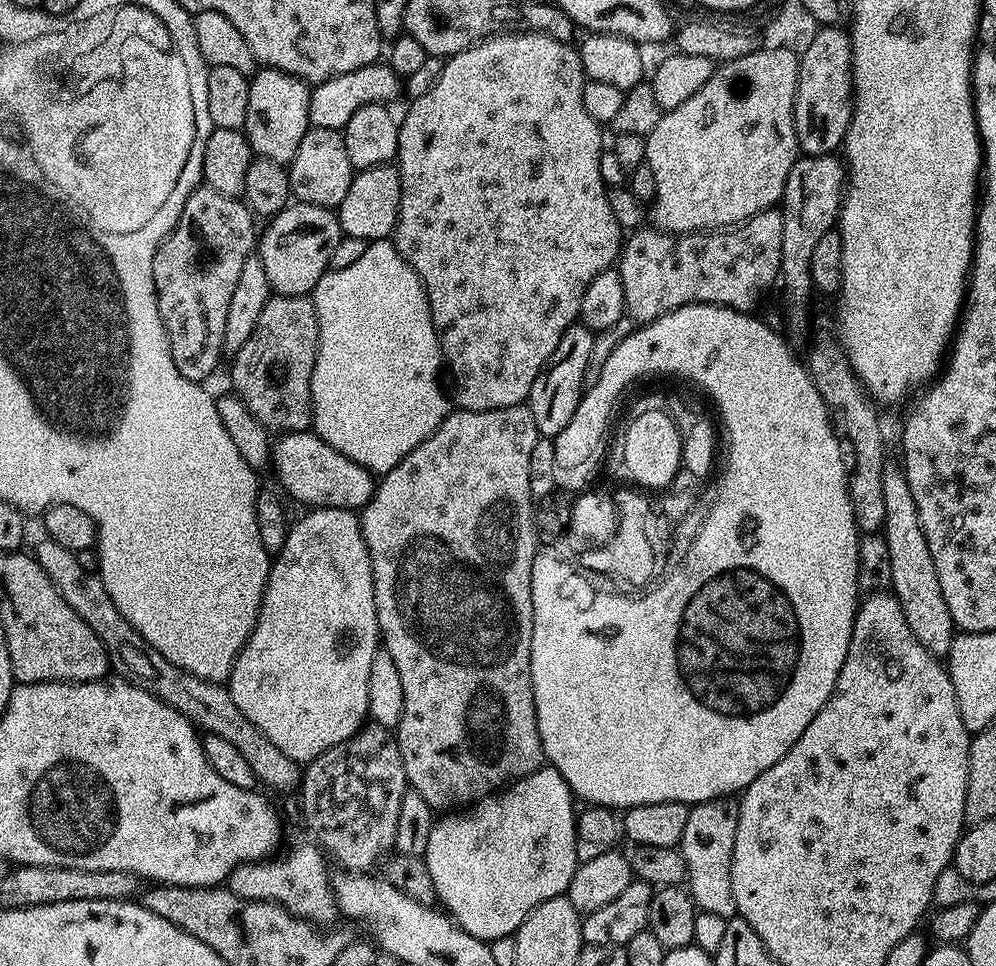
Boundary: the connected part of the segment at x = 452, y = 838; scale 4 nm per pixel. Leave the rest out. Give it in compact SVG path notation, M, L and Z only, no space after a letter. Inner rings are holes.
M542 766L534 774L524 776L520 780L513 780L511 784L503 787L498 792L493 792L490 796L483 796L477 800L467 810L456 810L433 823L430 830L430 842L426 842L426 850L422 859L426 862L426 870L430 870L430 878L434 880L434 890L436 891L437 901L442 905L443 911L451 916L466 934L485 942L500 940L503 936L511 937L522 926L522 922L542 902L550 902L550 898L565 895L570 886L570 882L576 873L578 863L575 852L575 834L577 822L577 809L572 809L574 797L566 778L558 774L558 770L551 766Z

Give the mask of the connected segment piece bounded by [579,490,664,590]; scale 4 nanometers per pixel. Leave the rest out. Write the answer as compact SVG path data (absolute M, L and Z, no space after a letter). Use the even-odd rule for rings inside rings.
M620 490L614 494L617 505L616 538L610 540L607 546L589 547L588 551L581 556L579 567L582 570L594 570L598 562L602 562L621 585L628 584L634 587L631 589L638 590L647 587L660 569L664 522L658 520L656 526L656 518L648 510L649 497L641 491L635 491Z

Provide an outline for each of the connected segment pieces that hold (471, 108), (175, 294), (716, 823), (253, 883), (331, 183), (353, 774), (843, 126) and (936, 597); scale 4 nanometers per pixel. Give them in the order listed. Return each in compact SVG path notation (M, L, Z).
M544 32L489 36L479 44L447 57L438 82L434 82L426 94L415 97L404 120L402 116L399 121L396 160L400 169L400 209L394 243L398 254L402 254L424 283L432 321L440 334L440 350L456 379L454 404L457 409L481 412L525 403L530 386L534 386L534 378L538 378L544 363L550 354L554 354L558 342L562 342L562 334L571 324L577 323L586 286L590 286L602 270L617 263L622 247L622 229L618 218L614 218L614 210L610 210L609 189L599 172L600 153L606 148L604 136L600 133L603 132L602 125L594 122L594 118L586 114L586 106L582 106L585 79L579 51L567 40L550 38Z
M198 186L186 200L186 206L178 218L172 233L158 246L154 254L154 290L158 298L158 310L166 326L174 366L182 378L197 382L207 381L207 376L220 364L225 355L226 314L230 310L230 297L238 274L242 274L242 262L253 255L258 240L258 228L252 225L253 213L243 199L226 194L207 186Z
M732 798L707 800L691 805L686 818L686 830L678 845L686 862L686 891L697 909L706 914L718 914L729 921L737 915L734 886L730 878L730 862L734 858L734 834L738 830L739 803Z
M309 842L296 844L285 856L279 856L239 864L228 876L226 887L247 900L268 900L271 904L281 904L290 914L310 920L317 926L331 925L335 921L332 919L337 919L338 909L325 853L315 843Z
M309 127L302 143L298 145L298 154L294 154L287 170L288 185L292 188L292 196L299 203L339 209L342 198L346 198L346 190L350 190L354 175L350 154L346 154L343 131L339 128Z
M368 722L360 727L350 738L346 738L346 742L338 742L338 746L326 750L326 754L322 754L316 760L311 761L311 763L303 769L302 779L298 789L298 797L300 796L300 804L304 807L304 820L308 823L309 830L316 835L316 837L314 837L315 843L319 845L333 861L336 859L337 862L340 863L339 867L341 869L368 874L373 871L372 867L374 867L376 863L377 867L377 865L393 851L396 843L396 831L398 830L398 809L402 807L402 798L405 792L409 791L409 788L410 785L406 778L406 770L402 766L402 754L398 750L398 742L396 741L393 729L383 728L377 724Z
M820 26L810 46L799 53L799 58L794 98L796 147L805 156L830 156L843 145L852 121L852 42L849 33L840 26Z
M885 463L884 473L882 474L882 498L886 501L886 522L882 529L882 537L884 536L884 548L888 551L888 576L892 579L890 591L892 595L898 598L898 602L902 606L902 614L906 614L906 626L910 626L910 630L914 630L914 638L918 638L918 642L922 642L922 646L926 646L926 650L931 656L947 657L952 646L952 639L958 635L958 629L956 623L950 618L950 609L946 606L946 598L942 598L942 586L938 583L938 570L934 570L934 557L930 555L930 546L926 543L926 534L922 534L922 522L918 518L918 506L914 506L914 494L910 494L910 482L906 482L903 467L899 463Z

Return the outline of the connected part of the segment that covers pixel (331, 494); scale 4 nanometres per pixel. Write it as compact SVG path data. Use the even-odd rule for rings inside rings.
M315 431L306 432L285 432L275 437L270 448L270 468L276 471L280 484L300 504L308 504L309 509L313 508L351 508L361 510L371 502L372 496L377 489L377 477L368 469L358 466L346 454L334 450L325 440L321 440Z

